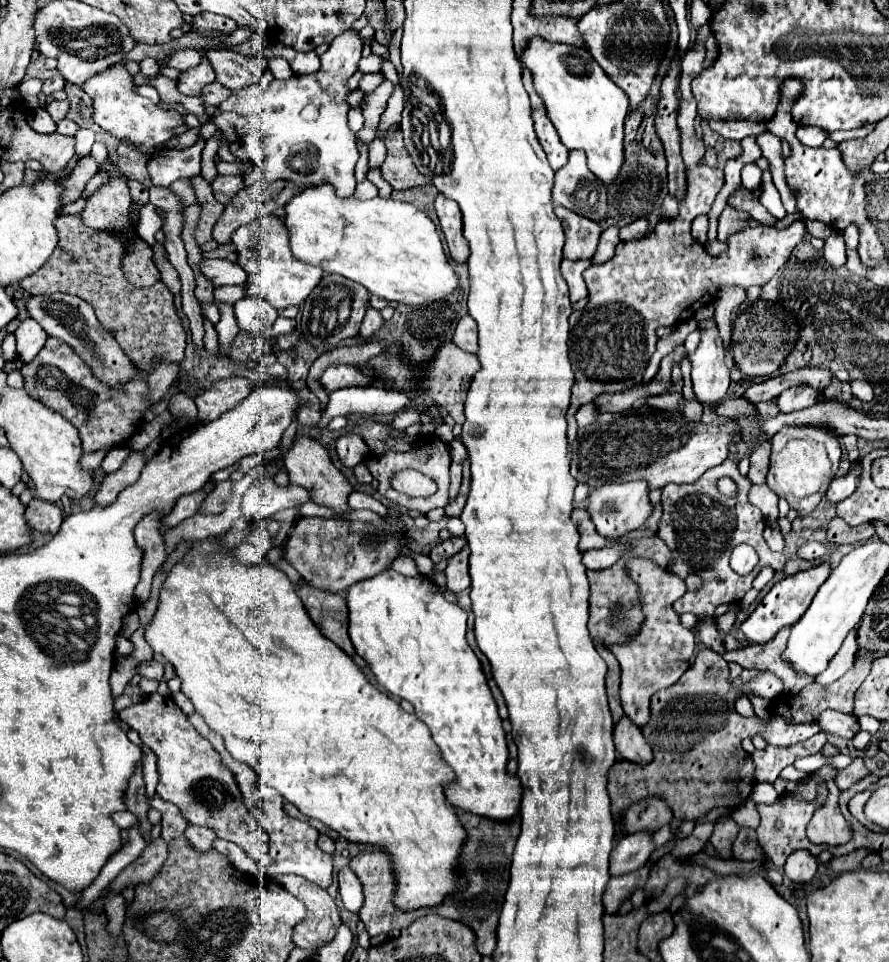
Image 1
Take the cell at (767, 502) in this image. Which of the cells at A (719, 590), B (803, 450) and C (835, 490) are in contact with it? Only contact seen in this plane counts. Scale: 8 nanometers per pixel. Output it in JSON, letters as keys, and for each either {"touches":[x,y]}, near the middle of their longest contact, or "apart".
{"A":{"touches":[754,504]},"B":{"touches":[772,490]},"C":"apart"}

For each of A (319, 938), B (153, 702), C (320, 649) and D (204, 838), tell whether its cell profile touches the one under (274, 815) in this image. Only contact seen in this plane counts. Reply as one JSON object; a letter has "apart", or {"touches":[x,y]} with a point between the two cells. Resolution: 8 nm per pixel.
{"A":{"touches":[303,878]},"B":{"touches":[233,778]},"C":{"touches":[238,760]},"D":"apart"}

